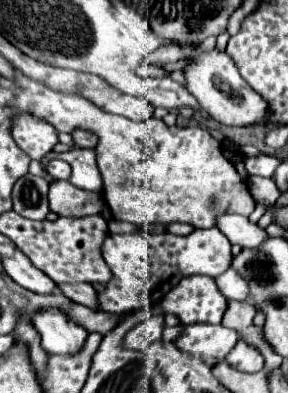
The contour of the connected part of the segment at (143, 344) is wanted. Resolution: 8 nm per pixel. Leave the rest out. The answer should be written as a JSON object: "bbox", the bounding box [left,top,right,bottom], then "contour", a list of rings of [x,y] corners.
{"bbox":[125,315,165,351],"contour":[[[153,315],[147,317],[145,321],[137,323],[127,335],[125,335],[125,347],[127,349],[137,349],[143,351],[149,347],[149,343],[160,340],[165,327],[163,315]]]}

